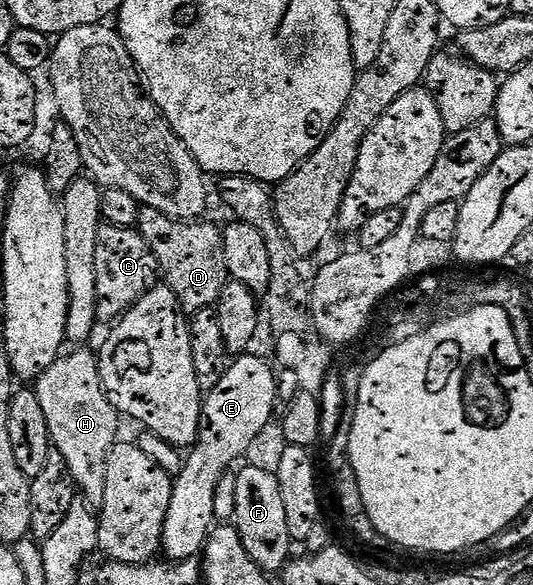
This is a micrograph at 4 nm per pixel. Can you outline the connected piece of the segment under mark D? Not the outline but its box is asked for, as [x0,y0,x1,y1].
[136,208,228,314]

